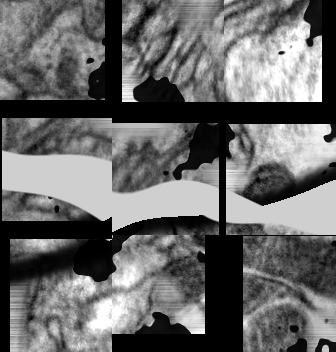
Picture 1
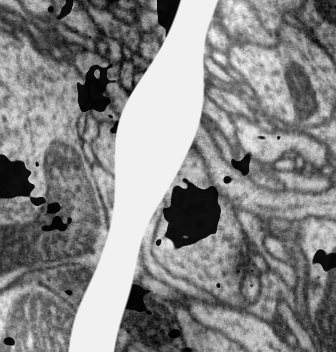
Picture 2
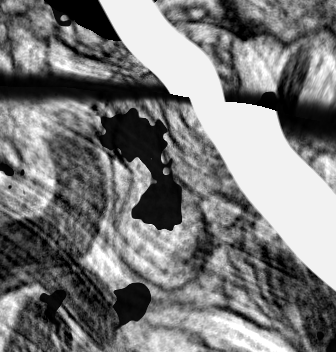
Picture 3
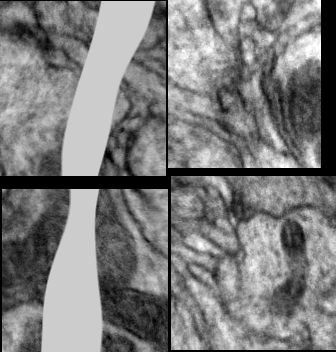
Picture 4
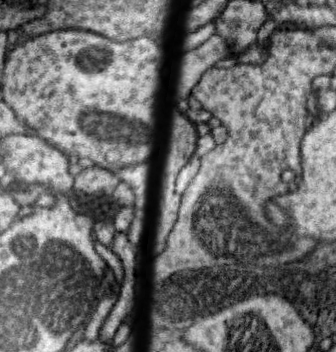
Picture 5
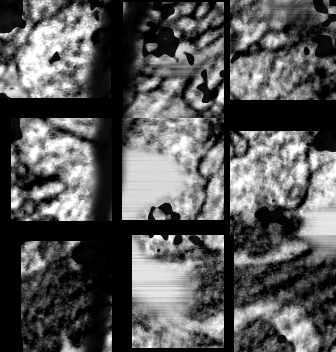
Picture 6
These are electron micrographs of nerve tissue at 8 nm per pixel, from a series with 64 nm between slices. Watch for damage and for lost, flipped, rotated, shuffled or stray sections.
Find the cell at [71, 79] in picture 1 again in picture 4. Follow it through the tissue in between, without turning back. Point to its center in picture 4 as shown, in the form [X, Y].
[285, 265]

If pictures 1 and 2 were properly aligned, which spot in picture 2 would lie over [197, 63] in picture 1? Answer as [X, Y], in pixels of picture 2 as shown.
[130, 80]

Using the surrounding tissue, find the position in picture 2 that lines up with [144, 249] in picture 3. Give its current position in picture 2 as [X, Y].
[192, 259]

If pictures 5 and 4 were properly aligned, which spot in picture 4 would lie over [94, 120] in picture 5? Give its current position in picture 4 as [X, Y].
[290, 296]

